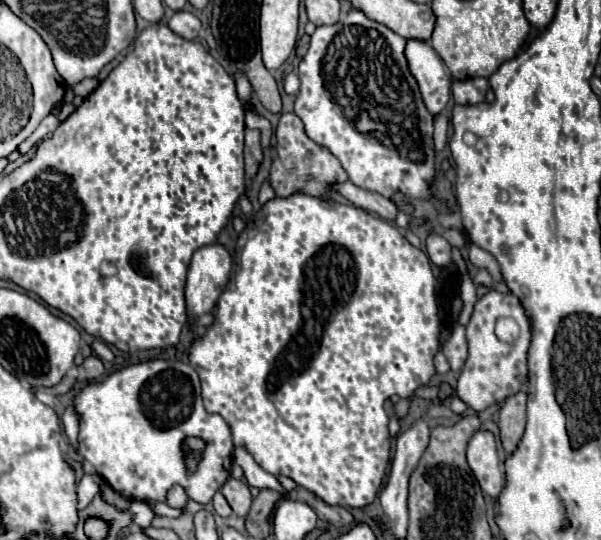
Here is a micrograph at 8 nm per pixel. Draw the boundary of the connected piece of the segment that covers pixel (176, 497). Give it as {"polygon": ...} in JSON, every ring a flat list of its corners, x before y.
{"polygon":[[174,485,168,493,166,493,166,503,170,507,184,507,188,503,188,497,184,493,184,489,180,485]]}

